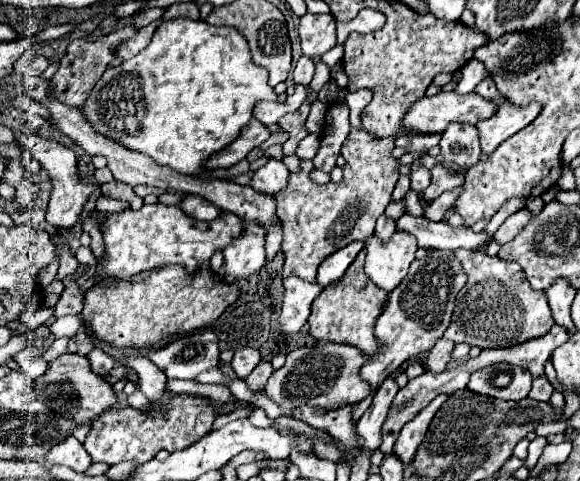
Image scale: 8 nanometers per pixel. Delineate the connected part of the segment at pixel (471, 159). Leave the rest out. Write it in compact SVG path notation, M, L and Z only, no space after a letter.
M451 122L441 134L441 154L445 160L471 168L479 162L479 132L473 124Z

